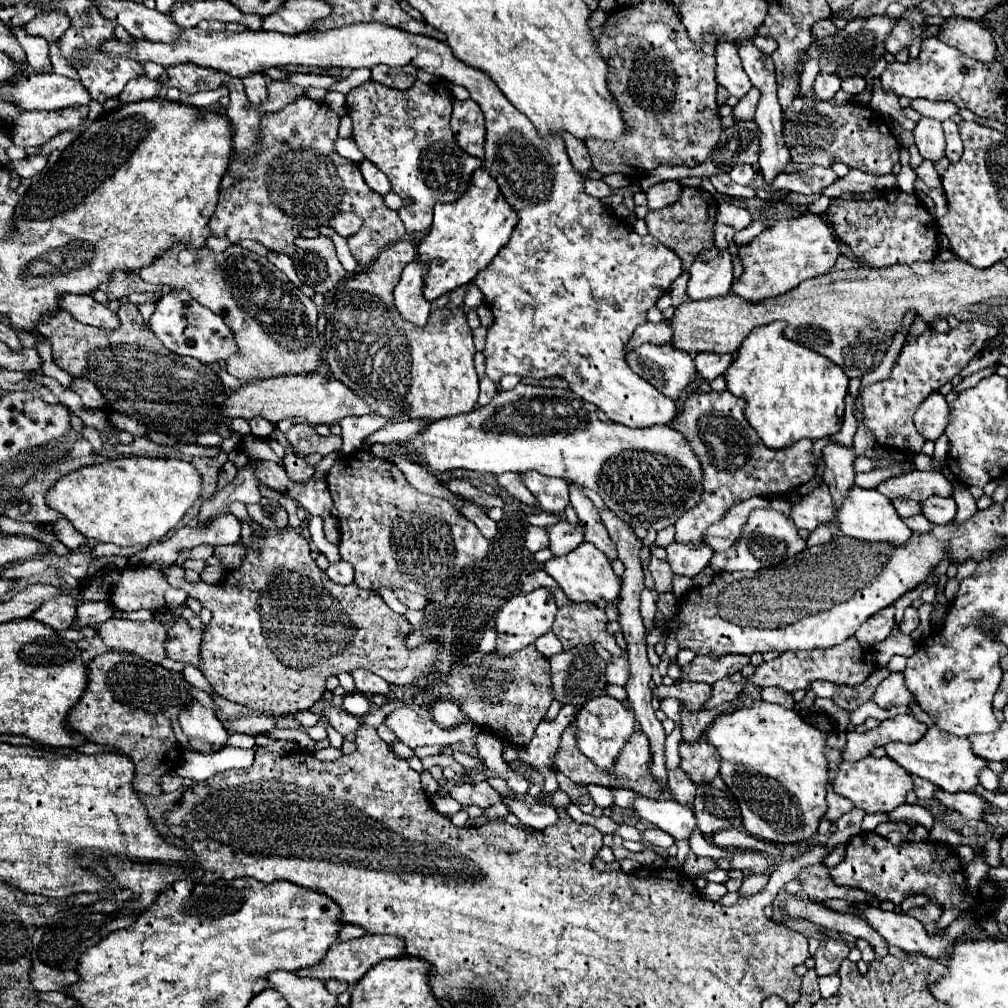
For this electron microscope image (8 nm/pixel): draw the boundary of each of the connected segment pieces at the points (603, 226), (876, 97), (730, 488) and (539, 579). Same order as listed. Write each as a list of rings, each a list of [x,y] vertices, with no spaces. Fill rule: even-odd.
[[[357,23],[357,25],[347,25],[347,27],[341,27],[341,29],[331,29],[331,31],[323,31],[323,33],[301,33],[301,35],[283,35],[283,33],[275,33],[275,31],[251,31],[251,29],[245,29],[243,33],[233,33],[233,31],[211,31],[211,33],[203,33],[201,29],[193,27],[193,29],[183,29],[181,31],[181,37],[173,43],[161,43],[161,41],[149,41],[149,39],[133,39],[131,43],[125,43],[125,41],[119,41],[119,39],[109,39],[109,41],[103,41],[101,43],[101,51],[109,53],[111,57],[125,57],[125,59],[133,59],[137,63],[147,63],[147,61],[153,61],[153,63],[159,63],[163,67],[171,67],[171,65],[179,65],[179,63],[195,63],[199,67],[211,67],[215,71],[223,71],[227,75],[233,75],[233,77],[247,77],[249,73],[261,73],[263,69],[267,67],[279,67],[279,65],[319,65],[319,67],[349,67],[349,69],[357,69],[357,67],[373,67],[373,65],[389,65],[389,67],[405,67],[405,65],[413,65],[417,69],[423,69],[427,73],[433,73],[437,77],[443,77],[455,85],[463,85],[469,93],[471,93],[471,99],[479,103],[483,115],[485,115],[485,127],[487,127],[487,135],[485,135],[485,161],[483,161],[483,169],[489,171],[489,175],[497,181],[499,185],[499,191],[501,195],[505,197],[505,201],[509,201],[509,205],[513,207],[513,211],[519,215],[519,221],[511,233],[511,239],[505,247],[501,247],[501,253],[497,253],[497,257],[493,257],[493,261],[481,271],[477,273],[477,277],[473,279],[475,285],[481,289],[481,293],[485,295],[485,303],[487,307],[493,311],[493,327],[487,331],[487,345],[483,349],[483,355],[487,359],[487,377],[493,381],[493,383],[499,383],[499,379],[503,375],[509,375],[509,373],[517,373],[521,377],[533,377],[533,379],[545,379],[545,377],[563,377],[567,383],[569,383],[569,389],[581,397],[583,401],[589,401],[593,405],[597,405],[611,421],[617,421],[621,425],[627,425],[627,427],[653,427],[653,425],[667,425],[673,421],[675,417],[675,401],[669,399],[667,395],[663,395],[657,387],[653,387],[651,383],[647,383],[645,379],[641,379],[637,373],[633,373],[629,369],[629,365],[625,365],[625,345],[631,337],[631,333],[635,331],[637,325],[643,325],[647,319],[645,319],[645,313],[649,307],[653,307],[659,299],[659,295],[665,295],[671,287],[671,283],[683,273],[683,263],[679,261],[677,253],[669,247],[665,247],[661,241],[655,241],[655,237],[651,235],[637,235],[633,231],[633,227],[625,221],[625,219],[619,219],[613,211],[605,209],[603,203],[595,197],[589,197],[585,193],[585,187],[583,187],[583,177],[573,169],[567,153],[565,153],[565,143],[561,141],[561,135],[555,135],[555,133],[549,133],[547,137],[539,137],[537,129],[533,129],[533,123],[523,115],[523,113],[517,113],[517,109],[507,101],[507,97],[497,89],[497,85],[493,81],[489,81],[489,75],[485,75],[481,69],[477,67],[471,67],[467,65],[465,61],[459,61],[453,51],[449,49],[447,43],[441,43],[433,37],[425,37],[425,35],[413,35],[413,33],[407,33],[407,31],[401,31],[401,29],[393,29],[389,25],[381,25],[381,23]]]
[[[879,77],[873,79],[873,99],[871,99],[871,107],[877,109],[879,113],[885,113],[885,115],[889,115],[889,117],[895,117],[905,129],[915,129],[915,125],[917,125],[915,121],[907,119],[907,117],[901,113],[901,105],[899,105],[897,97],[895,97],[891,91],[887,91],[887,89],[881,87]]]
[[[693,391],[685,399],[683,413],[673,421],[673,427],[685,437],[689,437],[693,451],[697,453],[703,473],[705,473],[705,493],[701,505],[689,509],[677,523],[675,523],[675,539],[683,543],[701,543],[703,531],[721,519],[721,513],[735,505],[737,501],[745,501],[745,497],[763,495],[767,499],[781,497],[795,487],[809,483],[815,475],[813,455],[811,455],[811,441],[801,439],[783,449],[769,449],[761,445],[761,439],[753,431],[753,427],[745,421],[743,415],[743,401],[729,391],[717,393],[703,393]]]
[[[533,571],[525,577],[523,585],[521,585],[521,593],[529,593],[533,591],[535,587],[545,587],[551,591],[551,595],[555,597],[555,603],[557,603],[557,615],[555,615],[555,623],[553,623],[553,633],[559,637],[559,641],[563,643],[563,649],[569,651],[573,649],[575,645],[583,643],[583,645],[591,645],[591,643],[601,643],[609,653],[623,653],[619,649],[619,645],[615,643],[615,637],[607,633],[607,615],[603,609],[599,609],[595,603],[571,603],[565,593],[561,593],[559,585],[553,581],[553,577],[549,577],[545,571]]]

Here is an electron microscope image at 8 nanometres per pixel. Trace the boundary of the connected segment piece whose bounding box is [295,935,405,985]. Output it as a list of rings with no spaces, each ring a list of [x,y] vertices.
[[[363,935],[359,939],[351,939],[351,941],[345,941],[345,943],[337,941],[335,945],[329,947],[323,961],[319,961],[317,965],[295,971],[295,975],[297,977],[313,977],[313,979],[319,979],[319,981],[335,979],[335,981],[345,981],[345,983],[353,985],[379,961],[395,959],[397,955],[405,955],[405,945],[403,943],[405,941],[401,937],[395,937],[395,935]]]

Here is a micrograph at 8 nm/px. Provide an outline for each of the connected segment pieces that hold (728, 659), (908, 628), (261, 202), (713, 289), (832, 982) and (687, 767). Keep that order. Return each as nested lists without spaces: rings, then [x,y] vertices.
[[[699,655],[689,665],[681,667],[679,681],[703,681],[713,685],[723,677],[731,677],[733,673],[739,673],[747,663],[749,663],[749,657],[745,655],[725,655],[717,659]]]
[[[907,607],[907,609],[905,609],[905,615],[903,615],[903,621],[901,621],[901,625],[899,625],[899,629],[901,629],[903,633],[909,635],[911,631],[917,629],[917,625],[919,625],[919,613],[917,613],[917,609]]]
[[[297,97],[285,109],[261,117],[261,143],[265,147],[253,159],[251,157],[243,159],[243,155],[239,155],[233,149],[231,161],[229,161],[229,173],[237,175],[237,185],[220,191],[217,209],[209,221],[211,233],[217,237],[225,235],[229,237],[231,243],[253,239],[263,243],[269,251],[293,255],[293,249],[295,249],[293,241],[295,237],[299,237],[301,229],[327,225],[329,217],[337,211],[353,211],[363,217],[363,229],[357,235],[349,237],[347,243],[349,243],[351,255],[361,267],[369,265],[381,253],[381,249],[403,239],[405,227],[397,211],[389,211],[383,205],[383,197],[369,189],[369,185],[361,177],[357,163],[335,153],[335,139],[339,137],[337,129],[339,129],[339,117],[333,113],[333,109],[309,97]]]
[[[705,249],[701,251],[691,269],[689,269],[689,285],[687,285],[687,295],[691,299],[711,299],[711,297],[721,297],[721,295],[727,295],[729,289],[731,289],[731,283],[733,283],[733,257],[731,257],[731,251],[729,249]]]
[[[837,975],[819,977],[819,991],[821,991],[821,997],[831,997],[837,989],[839,989],[839,977],[837,977]]]
[[[705,733],[693,745],[681,743],[681,769],[689,775],[695,785],[719,775],[719,757],[717,751],[707,745]]]

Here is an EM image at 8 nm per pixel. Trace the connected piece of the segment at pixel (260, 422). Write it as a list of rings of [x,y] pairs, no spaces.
[[[263,417],[251,419],[249,425],[251,425],[251,433],[253,433],[255,437],[259,437],[259,439],[267,439],[267,437],[273,433],[273,429],[275,429],[275,425],[269,423],[269,421],[265,421]]]

